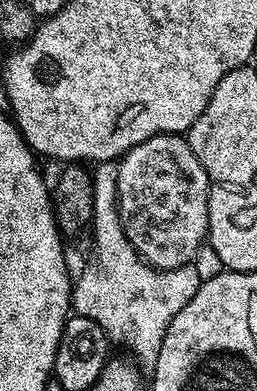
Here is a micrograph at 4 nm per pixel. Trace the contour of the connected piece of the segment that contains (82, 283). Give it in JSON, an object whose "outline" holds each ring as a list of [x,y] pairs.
{"outline":[[[99,162],[93,170],[92,182],[92,259],[75,278],[72,288],[72,309],[77,315],[94,321],[113,342],[122,341],[125,349],[146,369],[155,368],[161,353],[162,340],[174,317],[186,307],[202,280],[194,265],[158,269],[148,265],[122,230],[117,207],[119,164]]]}

